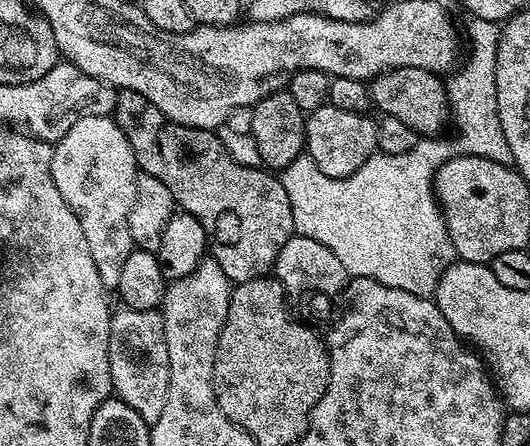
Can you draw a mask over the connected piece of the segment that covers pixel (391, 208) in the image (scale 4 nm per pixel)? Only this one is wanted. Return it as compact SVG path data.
M470 16L469 22L466 23L465 29L463 25L463 37L469 40L469 58L460 62L456 71L448 74L445 84L445 93L449 97L449 111L451 114L452 124L457 124L457 138L454 141L444 141L444 136L426 137L418 140L415 147L411 147L411 151L407 151L403 155L387 155L380 151L370 155L367 163L363 163L363 167L359 167L359 171L355 171L349 177L328 177L323 175L323 171L319 171L319 167L315 167L315 163L307 155L296 157L286 169L280 170L281 177L280 188L283 190L284 200L287 202L287 211L293 217L293 228L300 236L307 239L315 239L315 243L323 243L323 247L327 247L335 255L335 259L339 259L339 263L343 263L346 274L350 278L366 277L375 283L381 283L387 287L393 287L399 291L407 291L411 295L419 295L420 297L432 298L437 292L437 284L443 275L443 271L448 265L453 264L455 254L453 244L451 243L451 235L445 226L445 217L441 213L441 207L437 204L437 198L433 191L433 180L439 171L439 167L443 167L443 163L447 163L452 157L486 157L492 161L498 161L503 165L512 162L511 147L507 147L507 135L503 135L503 123L499 123L499 99L495 99L495 59L497 58L497 44L501 38L501 25L496 21L488 21L487 19L479 19Z

